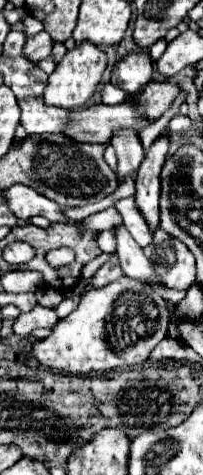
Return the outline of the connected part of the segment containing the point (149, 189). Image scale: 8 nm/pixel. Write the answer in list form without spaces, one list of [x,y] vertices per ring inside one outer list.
[[[158,137],[152,147],[146,151],[146,157],[140,165],[140,171],[136,173],[136,193],[134,201],[138,211],[142,213],[148,229],[156,233],[160,209],[158,209],[158,199],[160,199],[160,169],[166,161],[168,153],[168,139]]]

